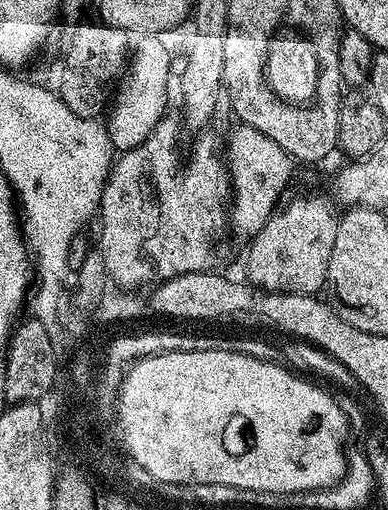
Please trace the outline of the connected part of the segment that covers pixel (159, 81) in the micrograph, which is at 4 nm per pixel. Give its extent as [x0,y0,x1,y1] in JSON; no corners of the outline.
[108,36,170,152]

